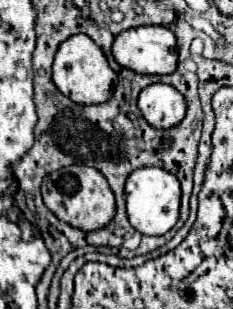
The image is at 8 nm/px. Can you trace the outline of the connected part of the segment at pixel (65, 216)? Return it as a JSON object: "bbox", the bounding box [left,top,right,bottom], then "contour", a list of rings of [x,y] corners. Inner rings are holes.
{"bbox":[41,165,117,233],"contour":[[[69,165],[69,167],[63,167],[63,169],[47,175],[43,179],[41,193],[43,193],[45,205],[51,209],[51,213],[59,221],[69,223],[71,227],[77,227],[83,233],[103,229],[105,225],[109,225],[113,221],[115,211],[117,211],[115,197],[113,197],[113,191],[111,191],[107,179],[97,169],[87,167],[87,165]]]}

